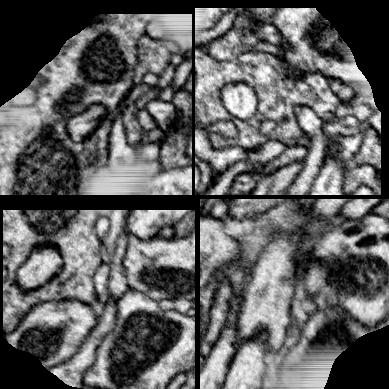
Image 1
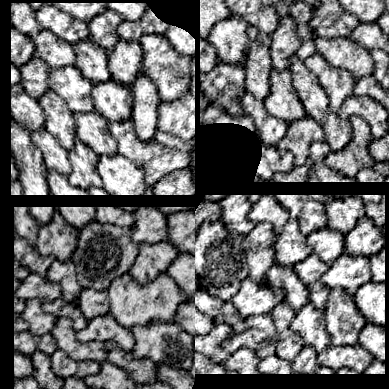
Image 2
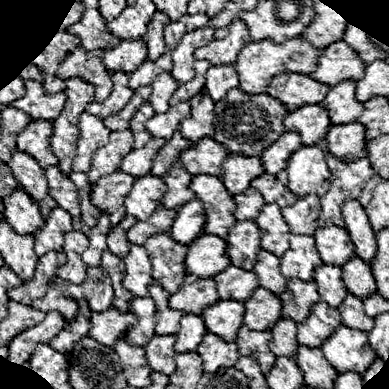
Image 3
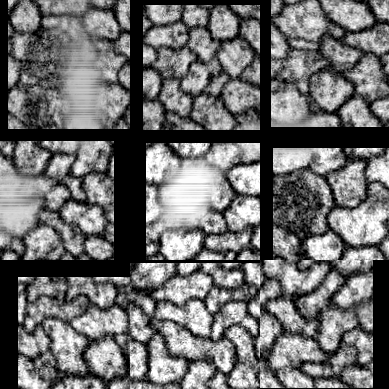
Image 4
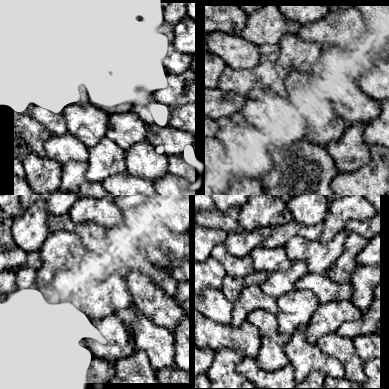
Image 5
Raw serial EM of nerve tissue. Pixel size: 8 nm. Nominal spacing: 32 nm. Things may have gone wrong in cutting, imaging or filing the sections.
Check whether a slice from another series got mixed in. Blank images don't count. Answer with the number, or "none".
1

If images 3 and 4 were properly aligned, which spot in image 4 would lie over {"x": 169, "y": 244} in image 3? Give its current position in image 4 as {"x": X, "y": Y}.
{"x": 155, "y": 200}

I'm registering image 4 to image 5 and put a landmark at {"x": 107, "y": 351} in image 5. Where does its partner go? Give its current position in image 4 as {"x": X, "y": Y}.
{"x": 105, "y": 372}

